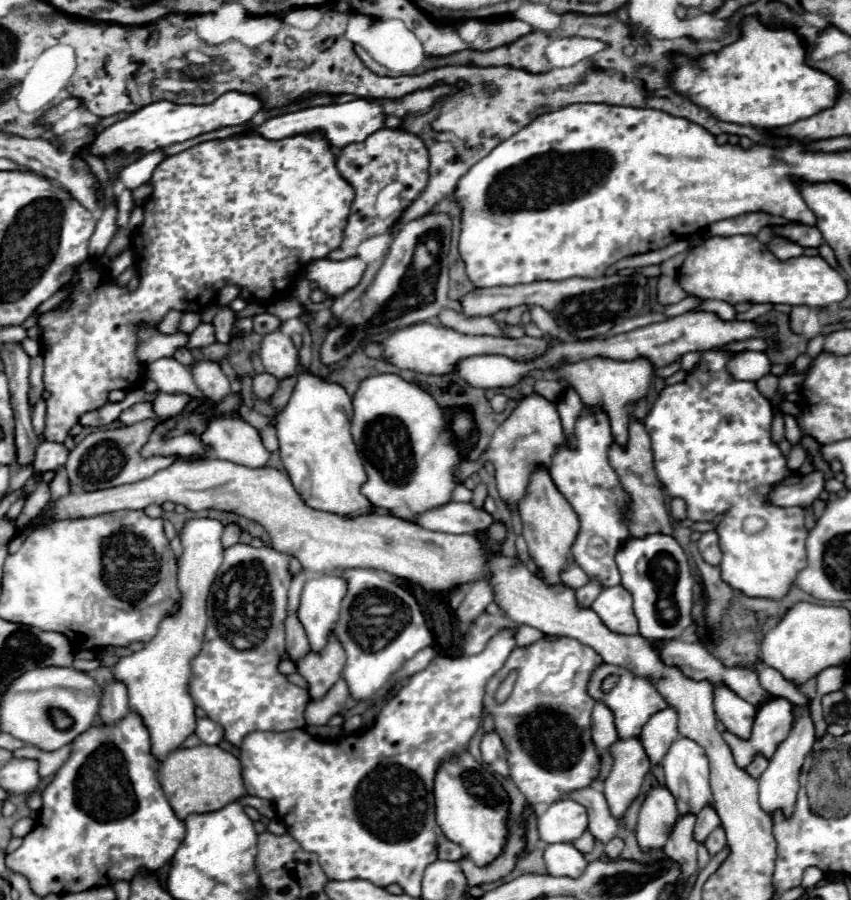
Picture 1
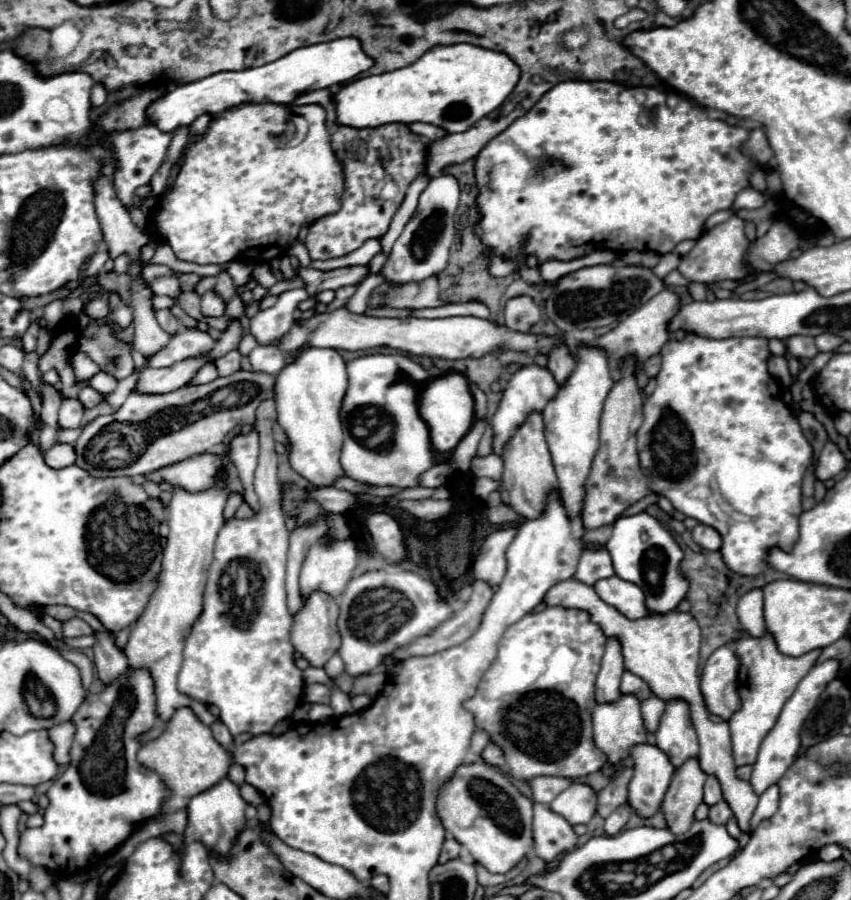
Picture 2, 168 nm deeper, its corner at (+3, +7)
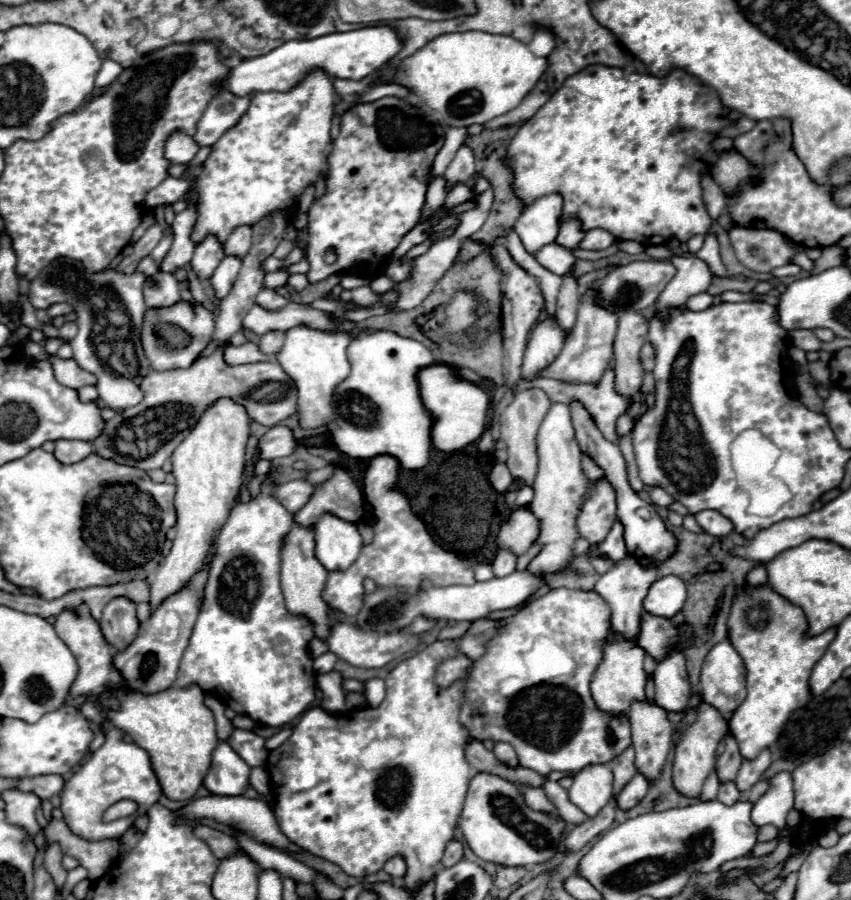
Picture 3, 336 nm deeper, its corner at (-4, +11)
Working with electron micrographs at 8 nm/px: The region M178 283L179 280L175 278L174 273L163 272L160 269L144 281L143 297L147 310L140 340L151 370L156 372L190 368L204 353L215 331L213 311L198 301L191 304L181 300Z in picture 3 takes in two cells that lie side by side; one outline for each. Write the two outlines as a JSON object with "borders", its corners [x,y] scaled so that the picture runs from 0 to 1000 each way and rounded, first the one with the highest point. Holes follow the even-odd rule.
{"borders":[[[[186,299],[181,307],[169,312],[168,330],[173,342],[189,342],[213,336],[210,311],[204,303]]],[[[207,336],[202,340],[173,342],[165,372],[166,386],[173,396],[177,411],[194,413],[206,410],[220,410],[230,402],[244,386],[253,368],[250,346],[235,336]]]]}

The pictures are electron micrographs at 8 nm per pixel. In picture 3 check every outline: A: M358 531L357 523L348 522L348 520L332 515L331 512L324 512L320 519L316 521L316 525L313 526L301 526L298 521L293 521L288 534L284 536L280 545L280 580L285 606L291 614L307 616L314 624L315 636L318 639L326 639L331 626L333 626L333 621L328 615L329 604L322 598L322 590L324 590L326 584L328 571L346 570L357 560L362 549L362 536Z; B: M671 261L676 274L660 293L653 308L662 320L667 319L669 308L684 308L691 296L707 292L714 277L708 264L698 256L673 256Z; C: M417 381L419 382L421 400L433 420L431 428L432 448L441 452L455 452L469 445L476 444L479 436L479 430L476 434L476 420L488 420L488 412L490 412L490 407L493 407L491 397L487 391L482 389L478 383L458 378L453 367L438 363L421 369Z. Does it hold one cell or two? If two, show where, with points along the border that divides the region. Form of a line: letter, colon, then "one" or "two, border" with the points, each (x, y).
A: two, border (314, 525), (315, 557), (327, 571)
B: one
C: one

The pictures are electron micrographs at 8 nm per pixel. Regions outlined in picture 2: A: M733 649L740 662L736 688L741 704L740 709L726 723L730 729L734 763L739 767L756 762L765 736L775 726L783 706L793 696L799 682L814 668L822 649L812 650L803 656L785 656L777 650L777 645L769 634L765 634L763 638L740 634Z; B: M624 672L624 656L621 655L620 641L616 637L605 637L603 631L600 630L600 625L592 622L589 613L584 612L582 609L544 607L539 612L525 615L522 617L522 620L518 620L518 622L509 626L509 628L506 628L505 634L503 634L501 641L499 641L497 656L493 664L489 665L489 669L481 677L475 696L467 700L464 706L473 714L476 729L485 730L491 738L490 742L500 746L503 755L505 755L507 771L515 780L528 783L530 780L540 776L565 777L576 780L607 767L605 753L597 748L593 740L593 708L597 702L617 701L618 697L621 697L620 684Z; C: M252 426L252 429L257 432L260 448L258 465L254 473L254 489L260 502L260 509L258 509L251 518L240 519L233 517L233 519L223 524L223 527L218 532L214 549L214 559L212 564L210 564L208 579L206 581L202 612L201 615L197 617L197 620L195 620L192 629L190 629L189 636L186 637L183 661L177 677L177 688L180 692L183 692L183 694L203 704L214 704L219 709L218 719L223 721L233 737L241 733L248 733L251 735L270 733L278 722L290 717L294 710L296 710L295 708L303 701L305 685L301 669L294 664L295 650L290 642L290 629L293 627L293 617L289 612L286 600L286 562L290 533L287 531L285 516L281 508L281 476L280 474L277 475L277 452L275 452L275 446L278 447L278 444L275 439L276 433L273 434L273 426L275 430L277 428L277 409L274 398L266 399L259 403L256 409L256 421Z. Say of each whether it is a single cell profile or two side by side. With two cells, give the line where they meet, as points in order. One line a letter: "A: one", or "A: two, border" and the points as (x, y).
A: one
B: two, border (608, 638), (595, 678), (594, 698), (597, 701)
C: one

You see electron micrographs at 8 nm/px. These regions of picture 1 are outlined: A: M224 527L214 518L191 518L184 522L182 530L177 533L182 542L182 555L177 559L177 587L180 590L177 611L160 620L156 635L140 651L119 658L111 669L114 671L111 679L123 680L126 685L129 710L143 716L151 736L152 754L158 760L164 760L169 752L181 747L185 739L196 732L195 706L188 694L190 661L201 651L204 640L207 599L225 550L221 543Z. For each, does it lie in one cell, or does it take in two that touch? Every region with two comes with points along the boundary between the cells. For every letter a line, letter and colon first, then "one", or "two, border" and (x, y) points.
A: one

